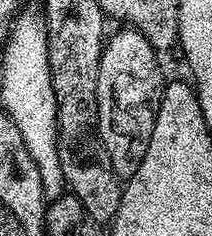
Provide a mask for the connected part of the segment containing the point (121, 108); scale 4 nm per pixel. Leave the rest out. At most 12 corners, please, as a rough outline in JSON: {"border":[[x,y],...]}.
{"border":[[141,32],[106,39],[99,139],[121,180],[145,160],[165,77]]}

